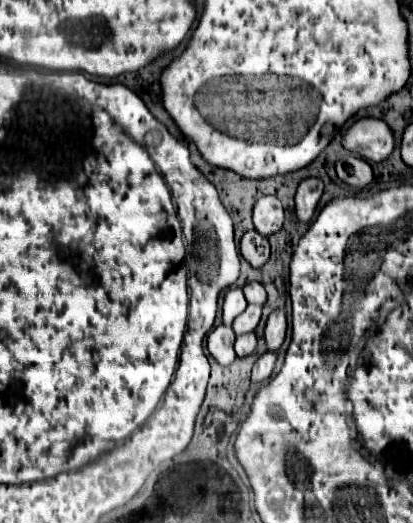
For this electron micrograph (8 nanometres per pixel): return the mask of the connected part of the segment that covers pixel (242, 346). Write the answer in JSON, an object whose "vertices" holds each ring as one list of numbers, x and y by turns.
{"vertices":[[253,332,249,334,243,334,235,340,235,354,239,358,245,358,245,356,251,356,255,352,255,346,257,346,257,338]]}

